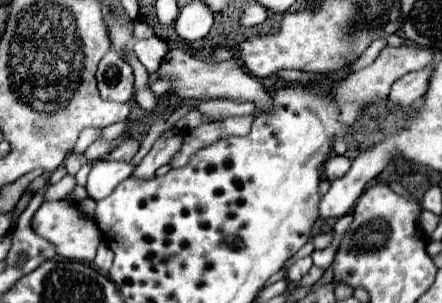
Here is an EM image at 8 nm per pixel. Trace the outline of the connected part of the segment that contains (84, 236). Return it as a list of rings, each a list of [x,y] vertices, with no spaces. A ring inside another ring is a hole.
[[[56,199],[56,201],[46,201],[42,207],[36,211],[32,227],[38,235],[46,237],[56,245],[56,251],[64,259],[76,259],[76,261],[92,261],[96,255],[96,247],[102,241],[102,233],[96,225],[94,219],[84,215],[76,203],[66,201],[66,199]]]

